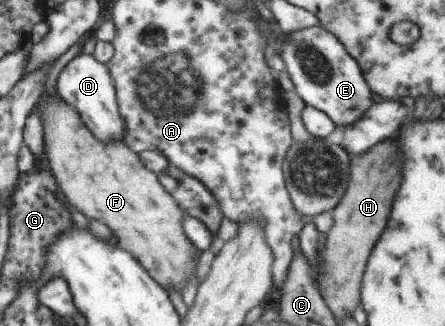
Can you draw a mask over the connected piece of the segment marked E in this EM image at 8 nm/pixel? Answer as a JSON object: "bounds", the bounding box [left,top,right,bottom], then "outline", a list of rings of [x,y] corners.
{"bounds":[277,23,376,125],"outline":[[[320,23],[289,33],[277,51],[300,99],[306,106],[323,111],[336,125],[358,123],[376,100],[360,64],[346,51],[345,44]]]}

